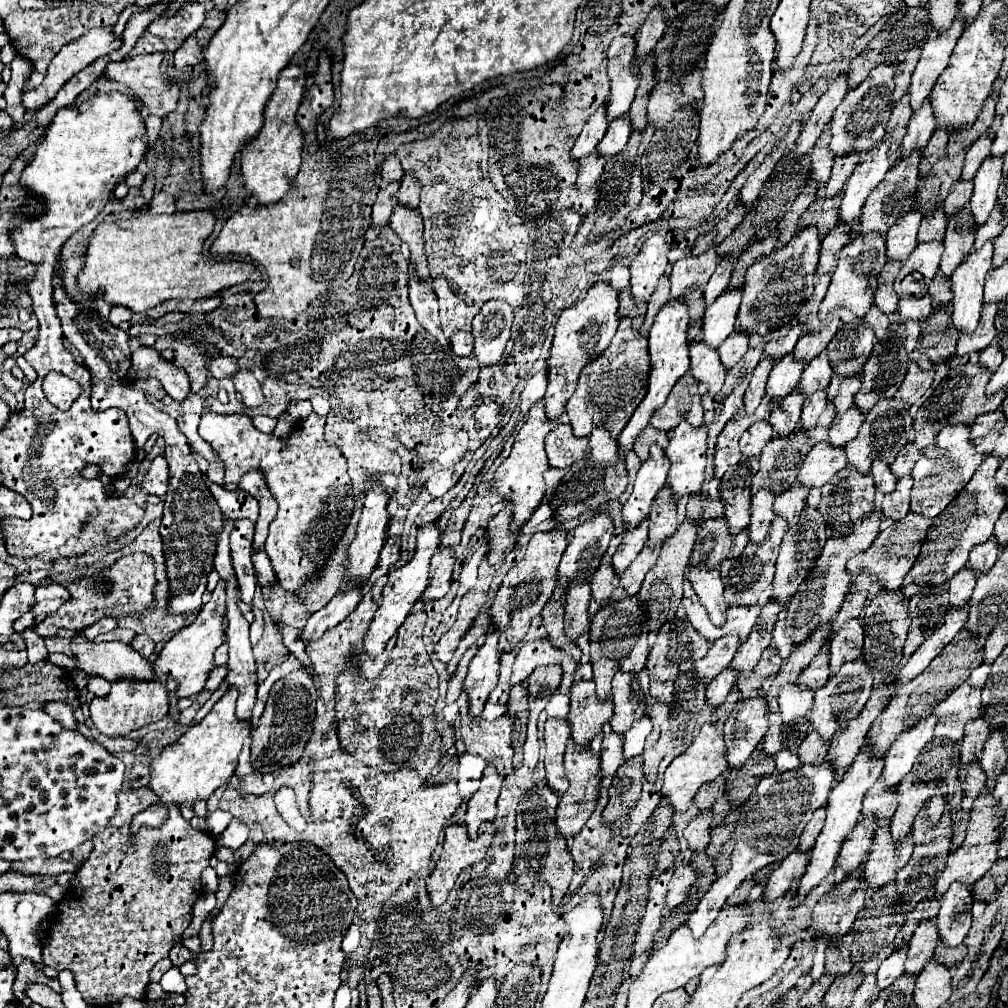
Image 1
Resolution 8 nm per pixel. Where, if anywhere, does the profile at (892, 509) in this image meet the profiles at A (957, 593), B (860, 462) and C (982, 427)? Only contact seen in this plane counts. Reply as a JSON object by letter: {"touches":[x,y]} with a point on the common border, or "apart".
{"A":"apart","B":"apart","C":"apart"}

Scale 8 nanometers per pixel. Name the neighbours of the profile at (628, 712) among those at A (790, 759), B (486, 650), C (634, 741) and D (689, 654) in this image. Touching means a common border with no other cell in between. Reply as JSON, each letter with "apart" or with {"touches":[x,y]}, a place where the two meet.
{"A":"apart","B":"apart","C":{"touches":[634,723]},"D":{"touches":[649,683]}}

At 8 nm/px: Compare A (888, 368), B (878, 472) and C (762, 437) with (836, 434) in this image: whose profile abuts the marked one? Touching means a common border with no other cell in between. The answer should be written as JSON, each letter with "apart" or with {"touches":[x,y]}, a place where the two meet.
{"A":{"touches":[859,410]},"B":"apart","C":"apart"}

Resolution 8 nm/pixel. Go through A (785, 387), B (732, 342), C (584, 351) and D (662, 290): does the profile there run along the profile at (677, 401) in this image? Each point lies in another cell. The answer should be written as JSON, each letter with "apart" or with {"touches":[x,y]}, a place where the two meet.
{"A":"apart","B":"apart","C":"apart","D":"apart"}

